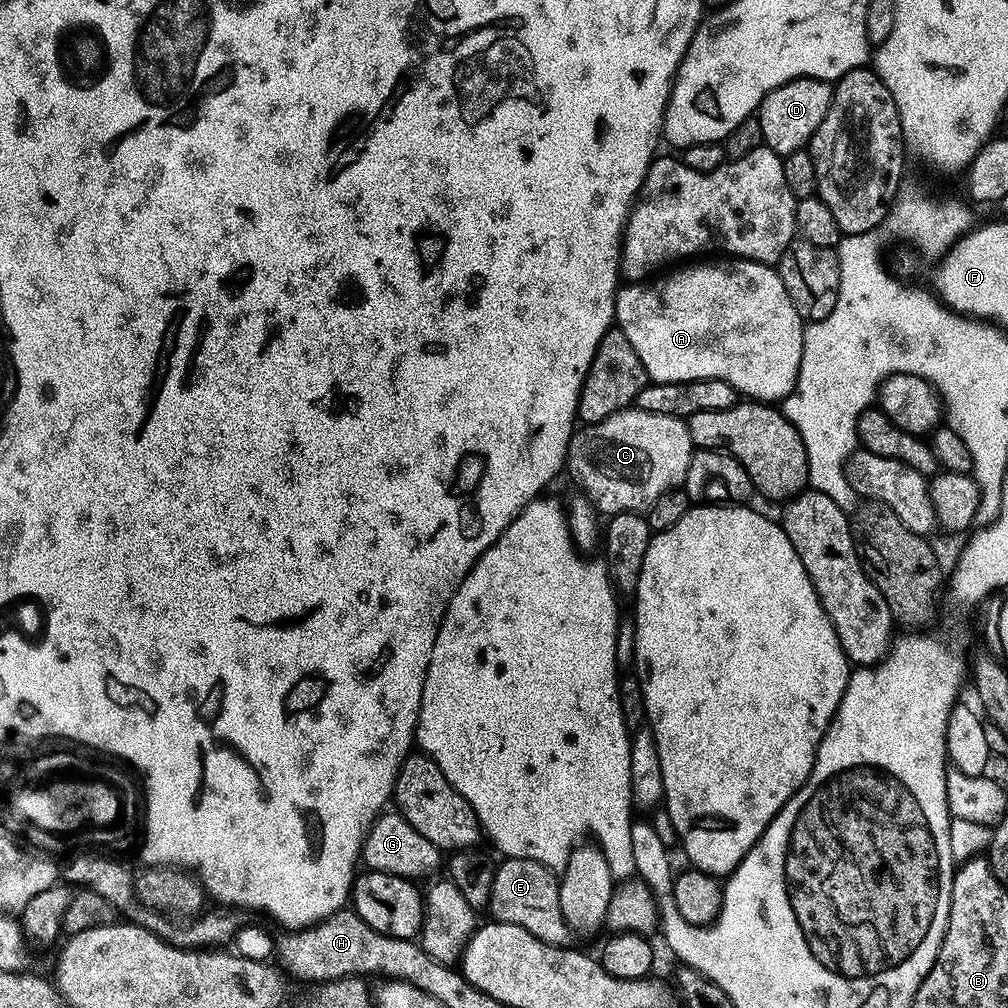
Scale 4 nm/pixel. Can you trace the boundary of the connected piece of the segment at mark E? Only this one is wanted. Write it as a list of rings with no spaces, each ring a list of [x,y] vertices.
[[[522,858],[501,859],[496,864],[488,908],[496,915],[493,917],[499,923],[522,926],[530,930],[530,934],[534,934],[534,938],[542,942],[561,946],[569,943],[570,929],[564,923],[557,877],[546,866],[538,862]]]

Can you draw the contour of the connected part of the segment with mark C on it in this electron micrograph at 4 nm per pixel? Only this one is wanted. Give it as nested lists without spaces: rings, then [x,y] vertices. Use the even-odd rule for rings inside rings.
[[[633,406],[610,414],[610,418],[602,422],[585,424],[579,430],[573,431],[572,440],[568,443],[566,468],[567,471],[572,471],[573,478],[580,483],[579,491],[588,497],[597,513],[605,517],[619,512],[643,513],[652,505],[654,498],[666,494],[666,490],[683,485],[693,451],[688,425],[681,417],[650,414]]]

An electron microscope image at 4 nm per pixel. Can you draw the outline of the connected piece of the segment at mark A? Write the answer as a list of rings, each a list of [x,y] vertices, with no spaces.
[[[732,258],[727,262],[729,264],[696,264],[693,268],[680,266],[675,269],[677,272],[673,276],[664,276],[661,280],[653,279],[651,282],[625,283],[616,293],[615,327],[620,328],[622,334],[626,334],[626,338],[630,338],[634,350],[638,350],[638,358],[642,358],[642,366],[646,366],[649,381],[657,384],[681,384],[687,380],[718,378],[722,382],[730,382],[732,389],[741,397],[751,398],[756,402],[782,402],[796,385],[804,354],[806,321],[798,314],[794,302],[790,302],[790,294],[786,294],[786,286],[782,286],[782,278],[775,267],[739,258]]]

